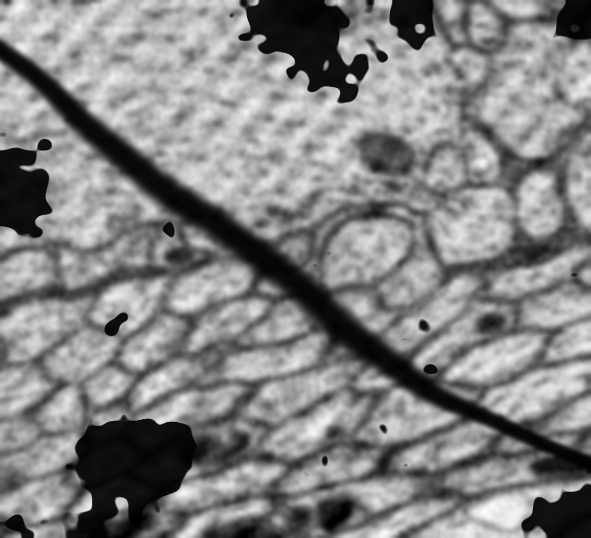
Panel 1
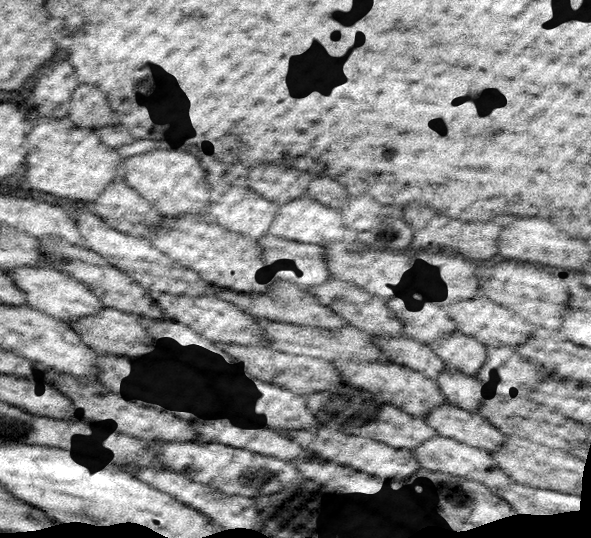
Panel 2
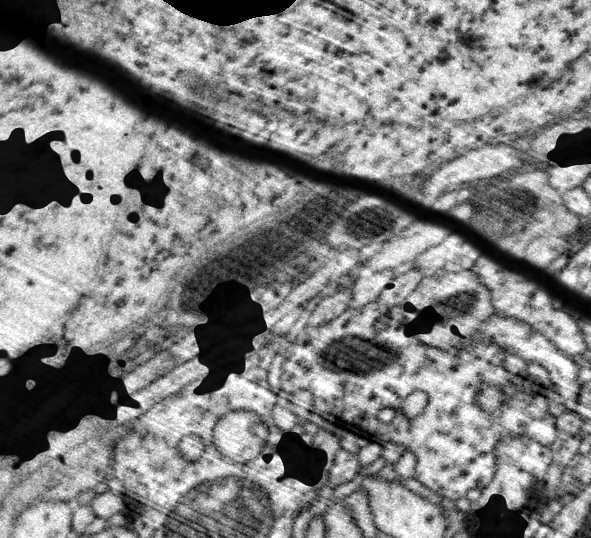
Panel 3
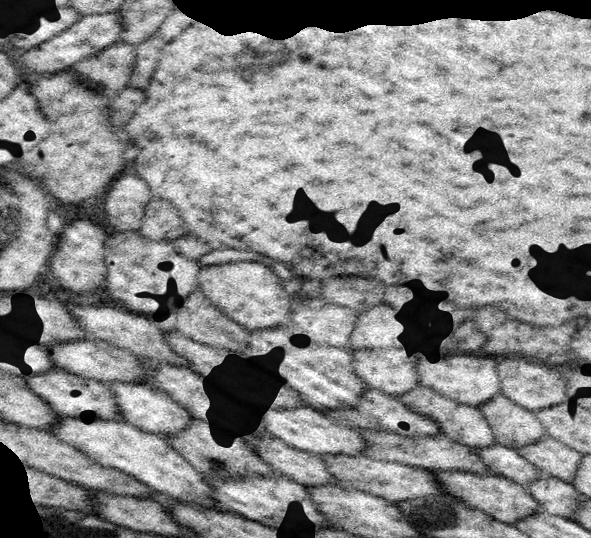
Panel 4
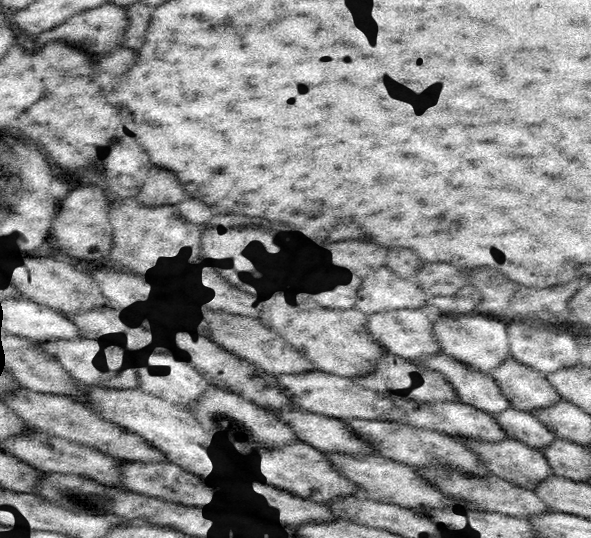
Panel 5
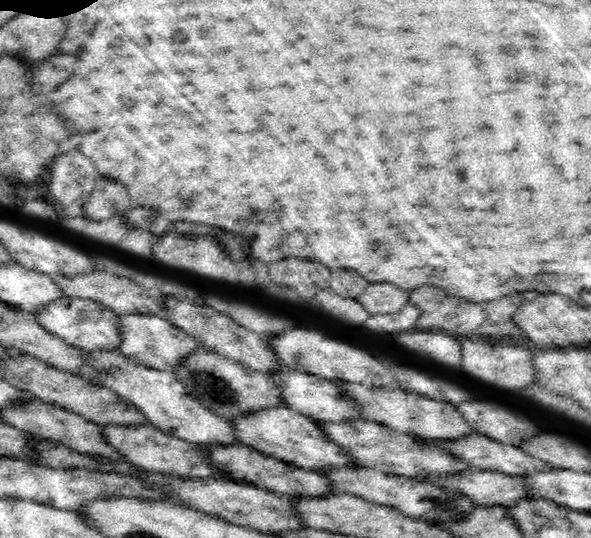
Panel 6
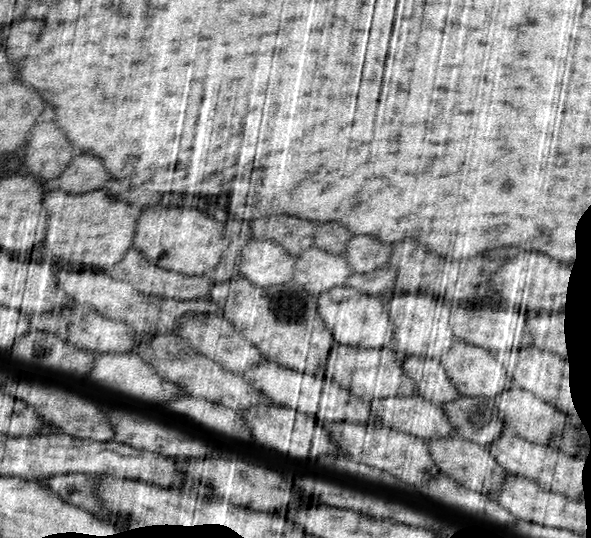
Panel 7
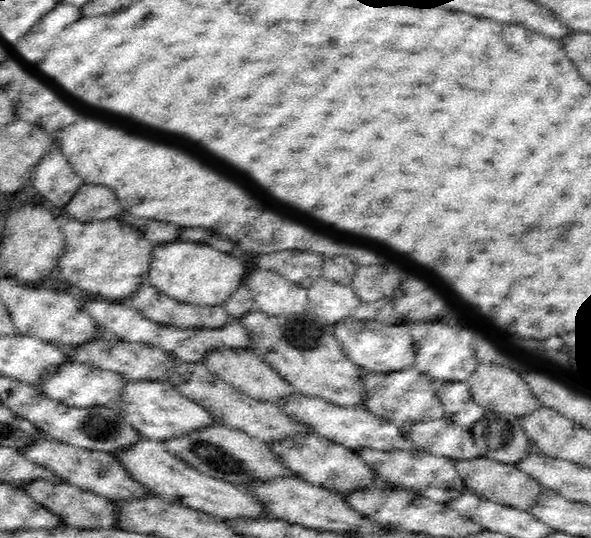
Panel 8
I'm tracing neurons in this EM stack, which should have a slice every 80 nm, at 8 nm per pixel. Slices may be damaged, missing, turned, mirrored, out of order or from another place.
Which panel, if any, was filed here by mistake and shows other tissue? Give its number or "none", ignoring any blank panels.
3

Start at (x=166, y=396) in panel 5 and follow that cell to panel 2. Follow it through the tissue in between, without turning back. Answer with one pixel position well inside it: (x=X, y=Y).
(x=45, y=290)

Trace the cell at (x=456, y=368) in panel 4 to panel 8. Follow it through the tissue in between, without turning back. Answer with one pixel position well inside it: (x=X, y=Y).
(x=443, y=352)

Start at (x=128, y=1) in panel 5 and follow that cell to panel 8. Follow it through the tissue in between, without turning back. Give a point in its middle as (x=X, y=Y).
(x=7, y=17)

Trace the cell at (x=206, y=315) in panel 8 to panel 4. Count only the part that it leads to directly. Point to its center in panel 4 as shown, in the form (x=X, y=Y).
(x=198, y=319)

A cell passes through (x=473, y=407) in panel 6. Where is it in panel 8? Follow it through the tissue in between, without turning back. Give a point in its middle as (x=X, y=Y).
(x=493, y=480)

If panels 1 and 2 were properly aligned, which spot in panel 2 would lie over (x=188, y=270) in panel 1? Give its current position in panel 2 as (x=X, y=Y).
(x=380, y=249)

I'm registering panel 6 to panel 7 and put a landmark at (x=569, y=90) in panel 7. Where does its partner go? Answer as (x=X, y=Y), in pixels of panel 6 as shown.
(x=589, y=122)

